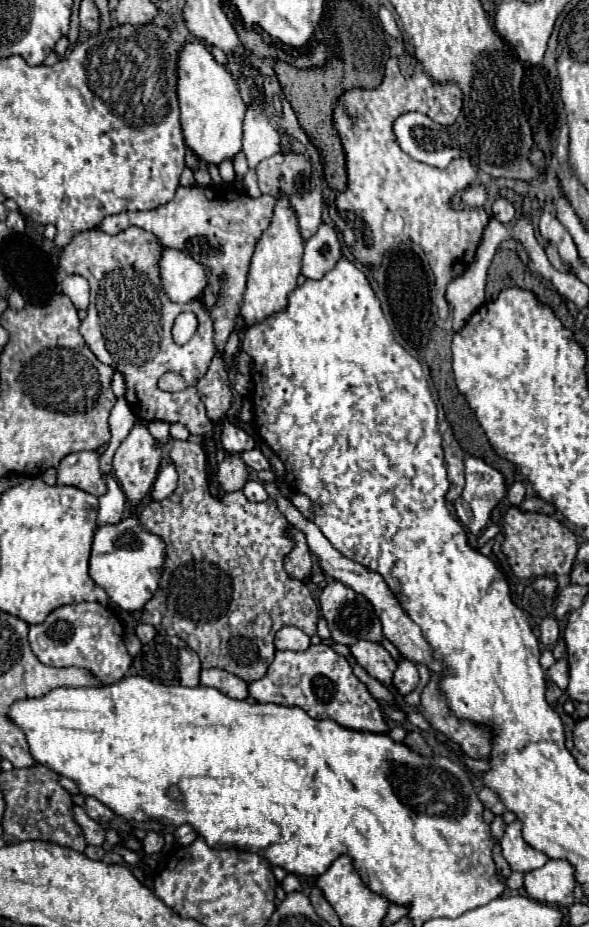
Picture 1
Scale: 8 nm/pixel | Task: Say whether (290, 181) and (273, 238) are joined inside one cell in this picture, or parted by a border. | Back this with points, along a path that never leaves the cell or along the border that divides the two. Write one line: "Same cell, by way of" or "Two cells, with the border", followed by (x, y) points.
Two cells, with the border (277, 198), (281, 196), (288, 198), (289, 206), (294, 211), (294, 215), (296, 215), (298, 220), (298, 231), (302, 239), (305, 240)

